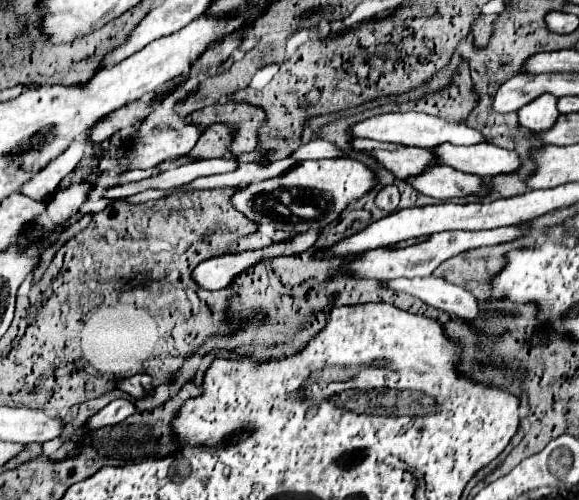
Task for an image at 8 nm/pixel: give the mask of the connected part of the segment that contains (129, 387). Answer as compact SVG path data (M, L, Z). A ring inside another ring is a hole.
M137 373L137 375L131 375L131 377L121 377L115 381L119 389L123 389L125 393L129 393L131 397L141 397L145 391L153 393L153 379L145 373Z

